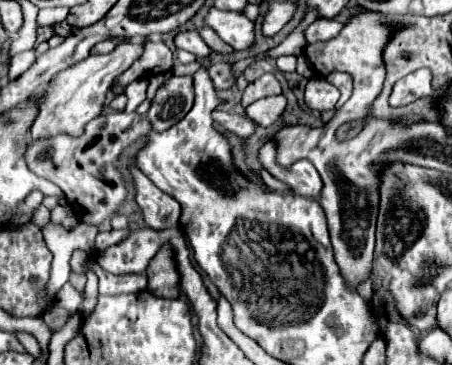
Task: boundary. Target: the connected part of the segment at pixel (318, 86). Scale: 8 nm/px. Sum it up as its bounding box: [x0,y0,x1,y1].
[306,79,340,111]

